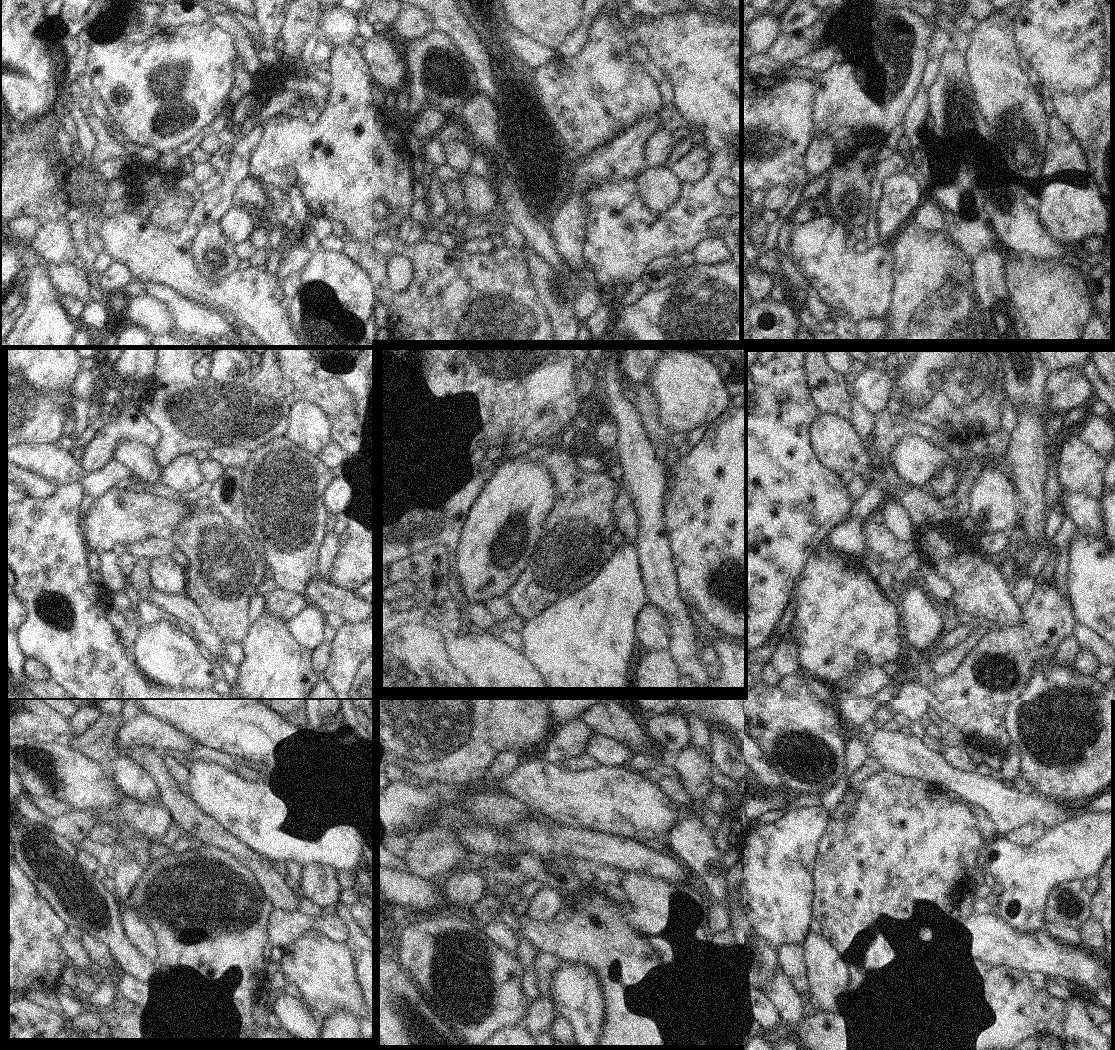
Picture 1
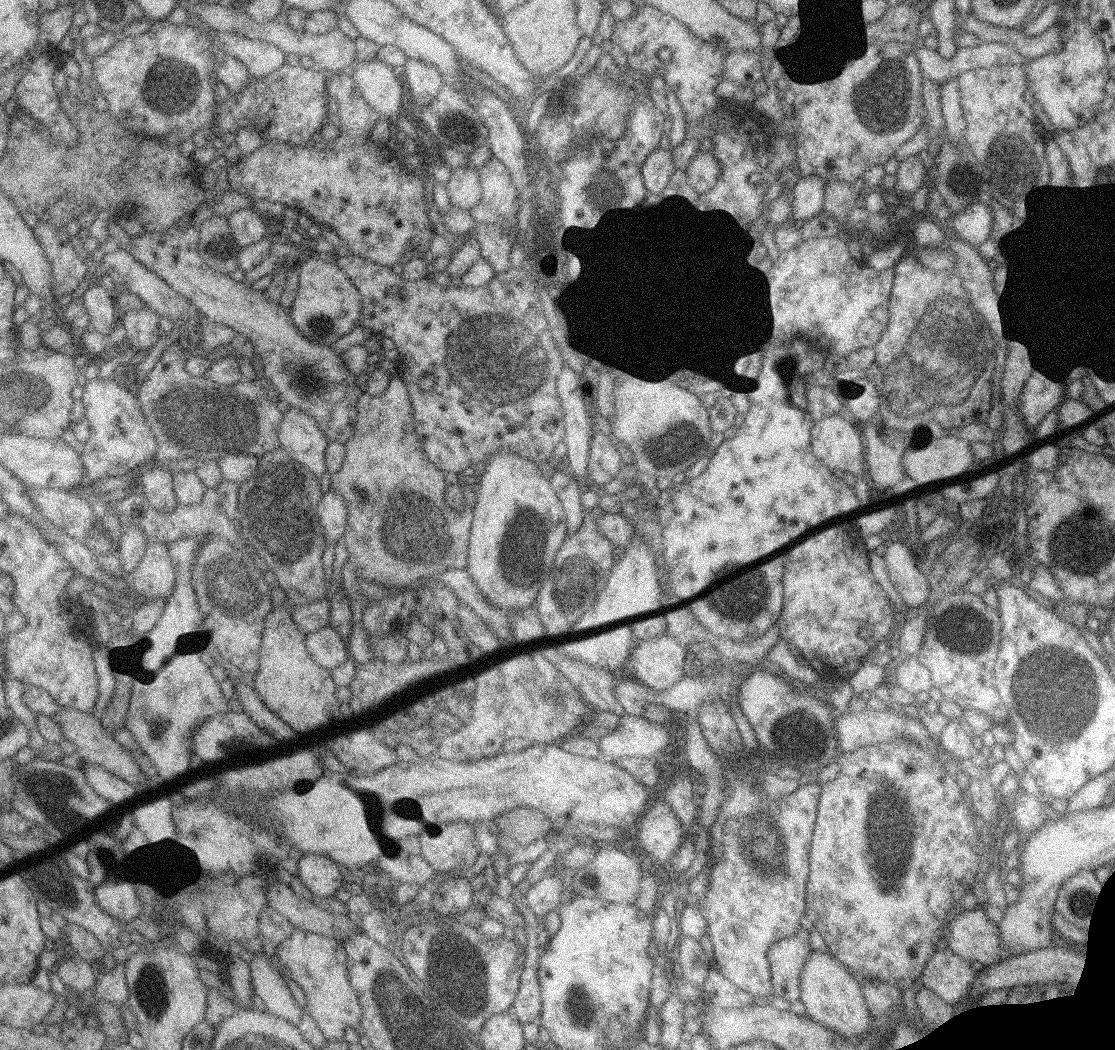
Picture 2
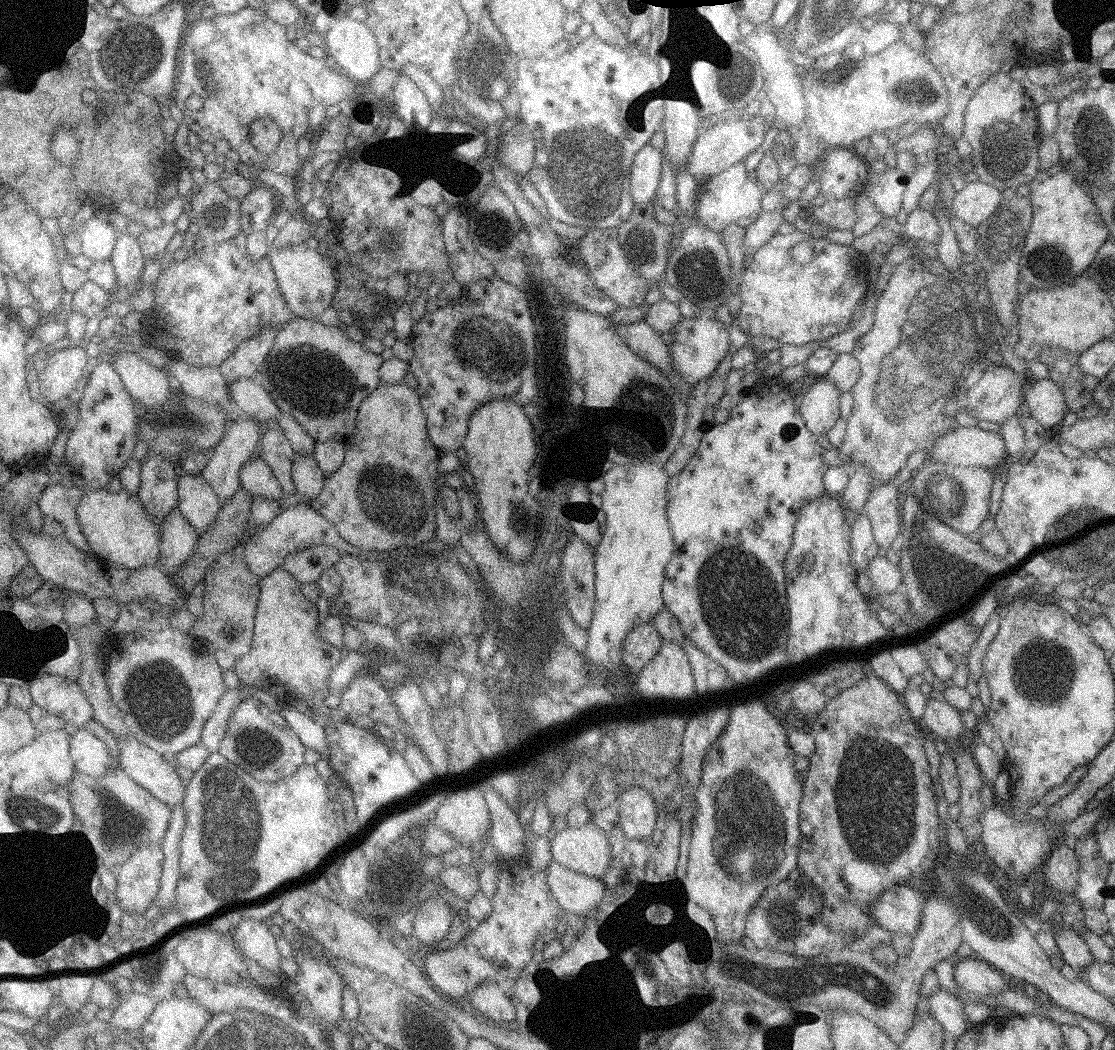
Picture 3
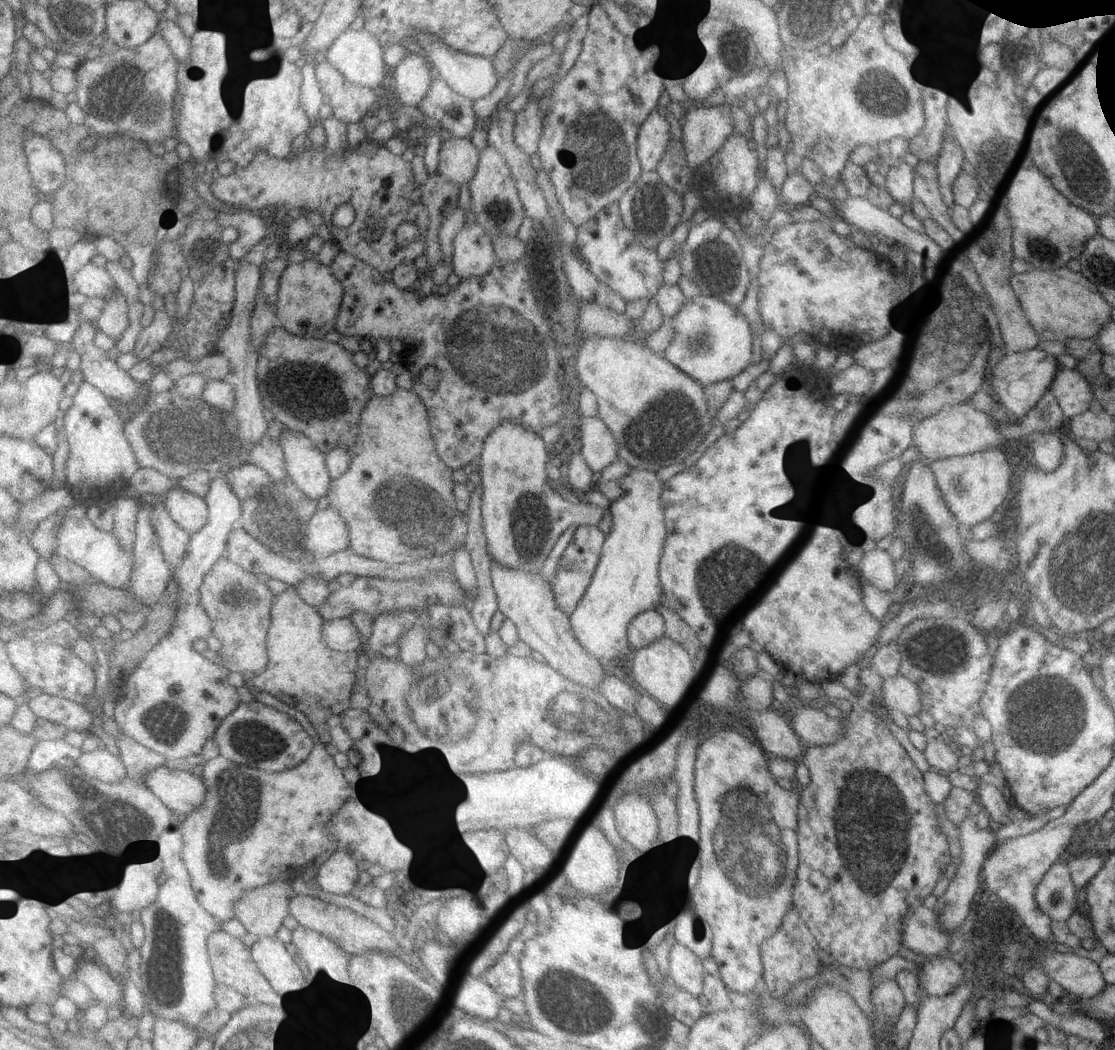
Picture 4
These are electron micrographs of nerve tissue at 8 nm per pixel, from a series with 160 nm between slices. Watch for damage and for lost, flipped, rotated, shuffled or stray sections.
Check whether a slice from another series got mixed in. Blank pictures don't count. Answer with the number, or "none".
none

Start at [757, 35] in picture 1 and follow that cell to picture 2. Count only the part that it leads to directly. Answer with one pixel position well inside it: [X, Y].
[745, 68]

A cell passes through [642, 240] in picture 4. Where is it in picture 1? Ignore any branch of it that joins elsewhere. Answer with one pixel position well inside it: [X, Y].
[657, 187]

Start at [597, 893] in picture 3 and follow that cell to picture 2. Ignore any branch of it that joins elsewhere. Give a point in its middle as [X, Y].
[545, 895]

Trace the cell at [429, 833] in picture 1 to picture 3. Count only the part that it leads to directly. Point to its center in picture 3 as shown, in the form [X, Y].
[465, 816]

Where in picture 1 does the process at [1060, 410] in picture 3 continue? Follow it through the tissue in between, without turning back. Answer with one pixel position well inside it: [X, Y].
[1098, 435]

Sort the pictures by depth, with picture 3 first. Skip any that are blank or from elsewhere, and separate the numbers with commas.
3, 4, 2, 1

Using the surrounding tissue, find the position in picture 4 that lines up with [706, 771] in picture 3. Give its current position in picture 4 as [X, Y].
[692, 781]

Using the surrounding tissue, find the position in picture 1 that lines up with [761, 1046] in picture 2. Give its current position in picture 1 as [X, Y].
[774, 1047]

